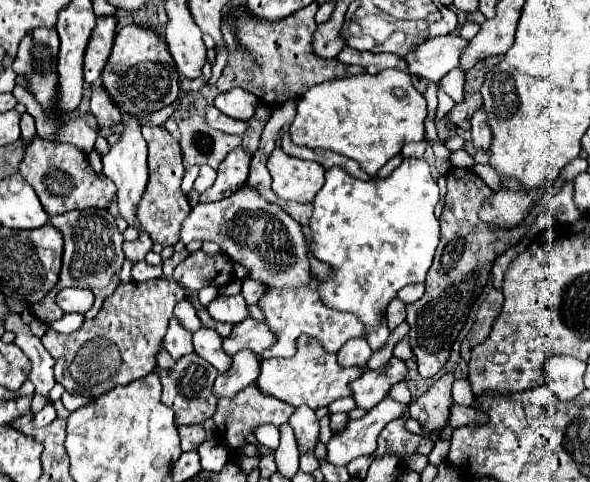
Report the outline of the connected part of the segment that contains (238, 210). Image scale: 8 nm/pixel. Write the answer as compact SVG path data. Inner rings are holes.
M242 186L224 200L192 208L182 222L180 240L184 244L192 240L216 242L234 262L248 268L248 278L266 286L258 306L264 312L264 322L276 334L276 342L262 354L262 358L290 358L294 354L296 338L302 334L316 338L330 354L336 354L350 338L366 338L366 326L356 314L328 308L322 302L320 292L308 286L310 262L302 224L278 204L268 202L256 188Z

